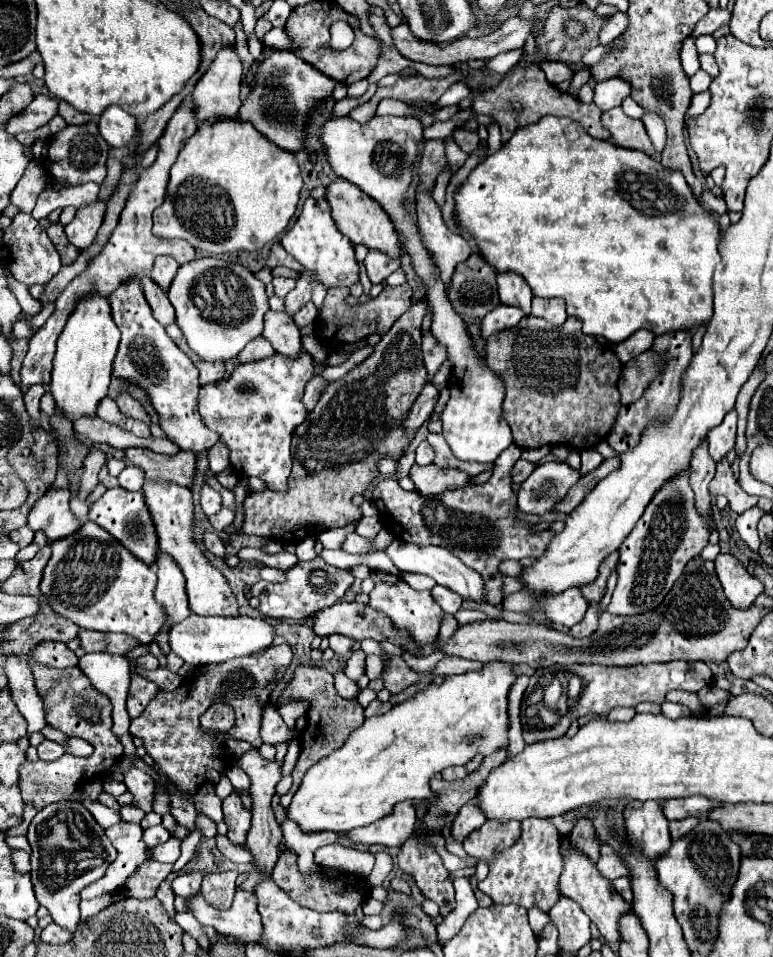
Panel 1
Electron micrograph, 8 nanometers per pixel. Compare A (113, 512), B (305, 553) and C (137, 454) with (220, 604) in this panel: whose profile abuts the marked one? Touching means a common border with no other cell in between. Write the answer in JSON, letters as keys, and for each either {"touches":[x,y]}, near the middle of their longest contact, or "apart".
{"A":{"touches":[151,518]},"B":"apart","C":{"touches":[170,482]}}

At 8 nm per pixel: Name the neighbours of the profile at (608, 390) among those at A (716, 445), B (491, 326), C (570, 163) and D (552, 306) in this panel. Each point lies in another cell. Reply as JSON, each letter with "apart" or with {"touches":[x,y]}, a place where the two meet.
{"A":"apart","B":{"touches":[505,328]},"C":{"touches":[580,326]},"D":{"touches":[547,322]}}

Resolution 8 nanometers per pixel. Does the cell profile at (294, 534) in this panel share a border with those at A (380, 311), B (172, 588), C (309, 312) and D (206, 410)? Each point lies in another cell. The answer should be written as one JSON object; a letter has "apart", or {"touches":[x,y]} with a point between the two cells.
{"A":{"touches":[397,319]},"B":"apart","C":"apart","D":{"touches":[290,459]}}

